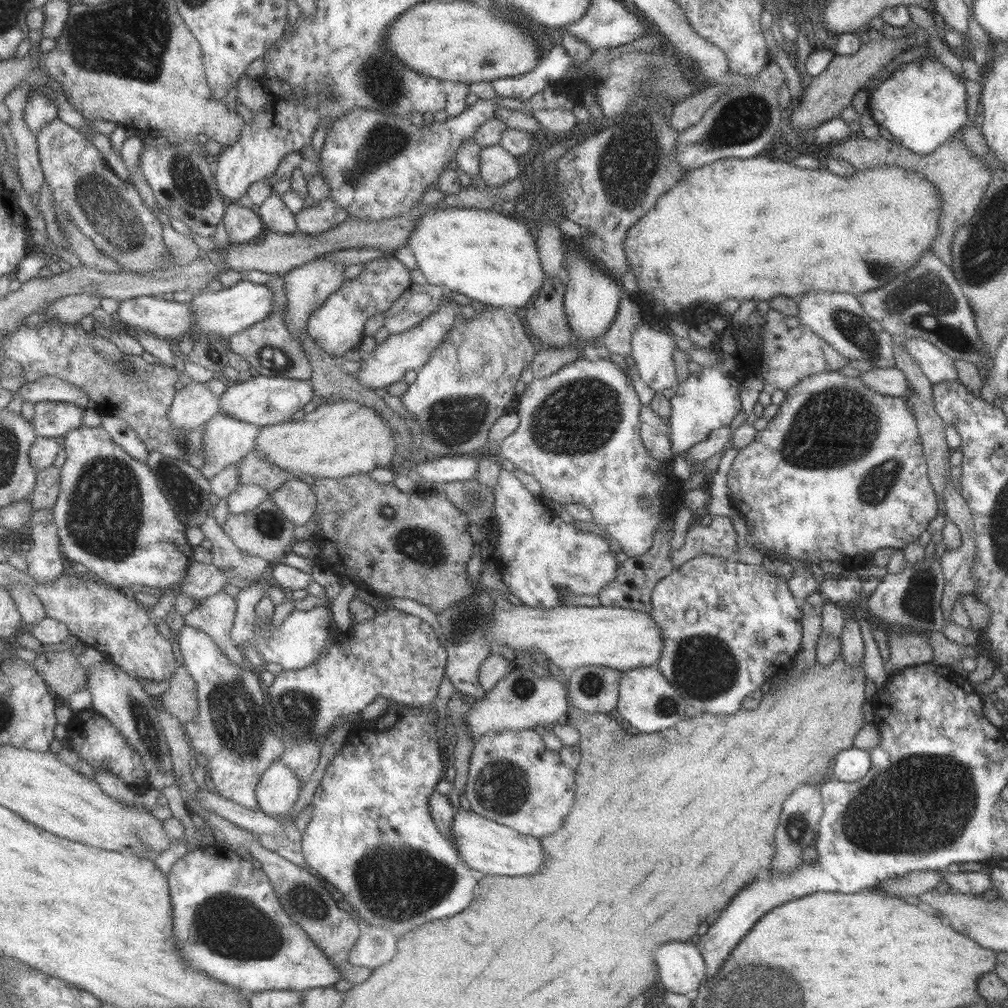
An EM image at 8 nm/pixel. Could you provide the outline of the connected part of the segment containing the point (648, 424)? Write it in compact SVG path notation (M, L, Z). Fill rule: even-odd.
M644 405L640 408L638 419L641 423L641 440L649 456L655 460L672 460L675 454L670 451L670 428L667 420Z

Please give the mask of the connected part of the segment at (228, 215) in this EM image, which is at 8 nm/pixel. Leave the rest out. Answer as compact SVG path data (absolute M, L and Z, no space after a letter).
M239 202L228 204L228 209L225 212L223 221L226 224L230 239L234 244L249 244L260 239L267 232L267 228L262 221L261 215L256 211L254 212L252 207L248 208L239 205Z

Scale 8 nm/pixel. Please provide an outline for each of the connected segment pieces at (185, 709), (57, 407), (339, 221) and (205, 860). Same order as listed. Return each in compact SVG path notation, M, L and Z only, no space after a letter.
M178 665L173 678L169 680L170 688L162 694L164 708L184 725L200 715L198 684L185 665Z
M37 402L35 404L36 415L33 419L35 430L44 437L59 438L66 437L69 432L84 425L87 410L67 402Z
M330 198L296 213L299 232L312 235L342 225L349 218L350 214Z
M202 844L198 849L189 850L184 857L175 862L168 873L168 878L174 908L174 933L178 946L180 946L180 952L182 952L184 960L188 962L188 966L198 968L198 970L202 970L202 972L216 978L219 982L227 984L229 987L239 988L247 994L263 992L264 990L306 991L312 988L327 988L335 984L337 980L342 979L343 966L333 964L329 960L329 957L320 949L320 946L317 946L317 944L309 938L308 932L305 932L305 929L300 924L297 924L297 921L293 920L292 916L289 916L289 913L283 908L269 876L267 876L262 868L257 868L252 861L241 858L234 849L228 846L209 846Z

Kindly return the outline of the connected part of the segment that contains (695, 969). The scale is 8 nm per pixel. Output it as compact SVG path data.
M690 940L667 941L652 952L652 957L665 990L692 996L705 979L704 960Z

